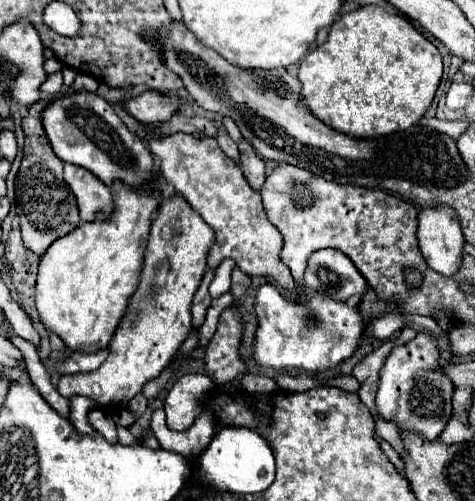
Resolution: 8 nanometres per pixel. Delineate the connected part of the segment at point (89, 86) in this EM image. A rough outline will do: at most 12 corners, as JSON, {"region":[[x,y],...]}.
{"region":[[77,73],[69,91],[95,93],[99,81],[91,75]]}

